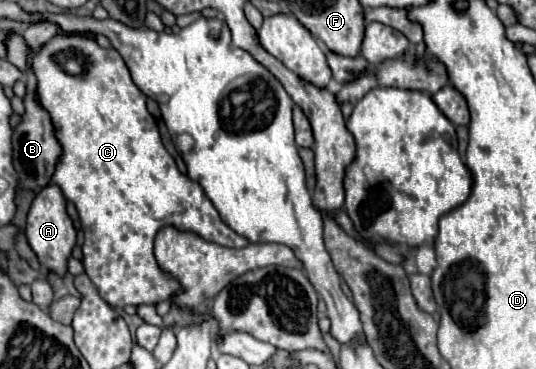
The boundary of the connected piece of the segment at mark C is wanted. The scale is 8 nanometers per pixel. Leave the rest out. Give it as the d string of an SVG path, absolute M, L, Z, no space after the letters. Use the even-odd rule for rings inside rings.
M56 34L40 52L34 54L32 70L38 78L36 90L40 104L52 114L56 136L64 150L52 182L62 190L66 200L74 202L78 210L84 230L84 270L110 306L124 308L128 304L158 304L176 292L178 282L170 278L170 274L162 272L154 256L154 240L158 230L164 226L194 232L208 242L228 248L244 248L250 244L248 238L236 234L220 220L202 188L178 170L174 158L160 140L156 120L146 110L146 96L132 82L126 62L118 50L102 48L88 36ZM64 62L84 62L82 74L70 74L64 68Z

